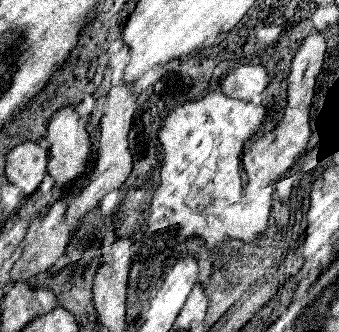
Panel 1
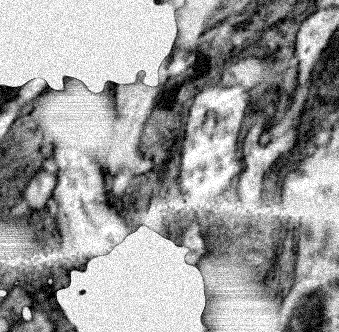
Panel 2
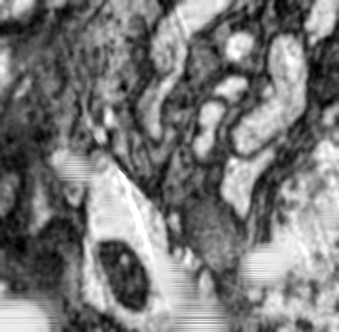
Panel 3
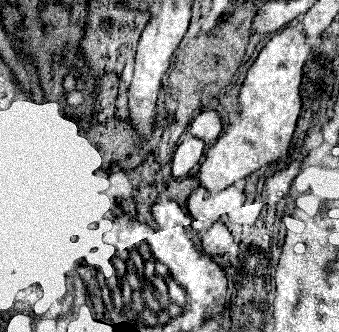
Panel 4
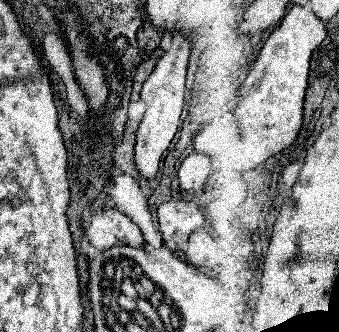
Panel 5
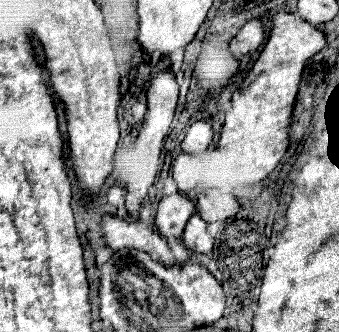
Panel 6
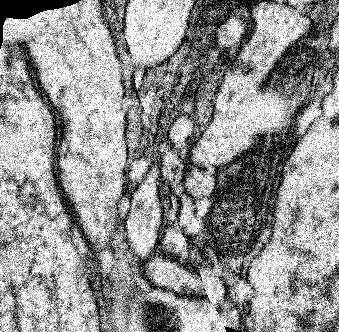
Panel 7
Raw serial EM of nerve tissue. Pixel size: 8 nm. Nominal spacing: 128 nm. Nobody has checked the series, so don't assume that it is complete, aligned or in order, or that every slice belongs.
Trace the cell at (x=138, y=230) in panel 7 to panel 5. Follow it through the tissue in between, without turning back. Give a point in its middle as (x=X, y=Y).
(x=164, y=90)

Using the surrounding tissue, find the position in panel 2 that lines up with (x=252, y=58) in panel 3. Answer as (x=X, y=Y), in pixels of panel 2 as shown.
(x=254, y=54)

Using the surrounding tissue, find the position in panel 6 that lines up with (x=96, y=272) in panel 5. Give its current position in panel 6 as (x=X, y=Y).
(x=96, y=263)

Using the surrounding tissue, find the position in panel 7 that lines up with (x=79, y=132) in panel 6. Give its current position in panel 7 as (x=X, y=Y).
(x=85, y=148)

